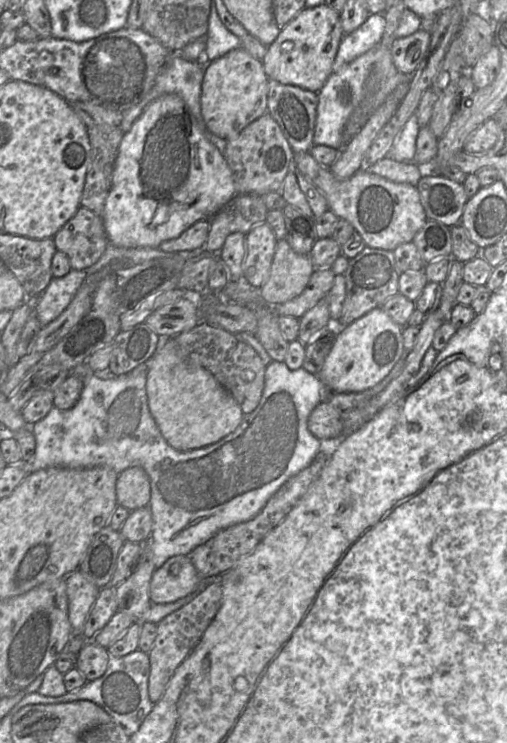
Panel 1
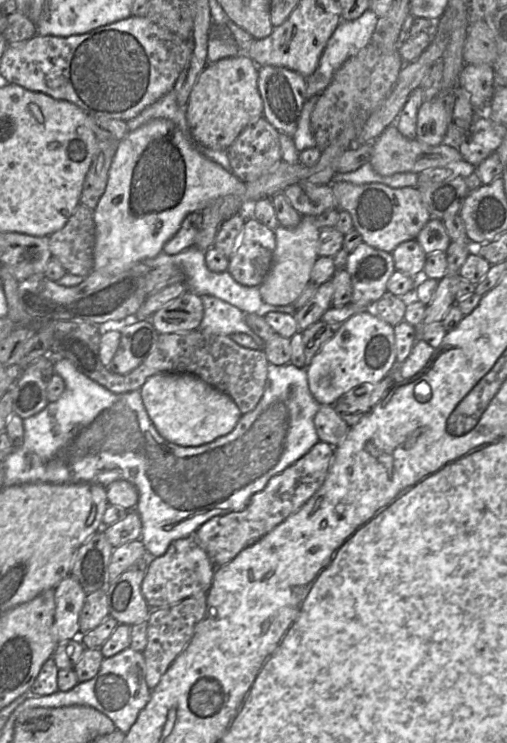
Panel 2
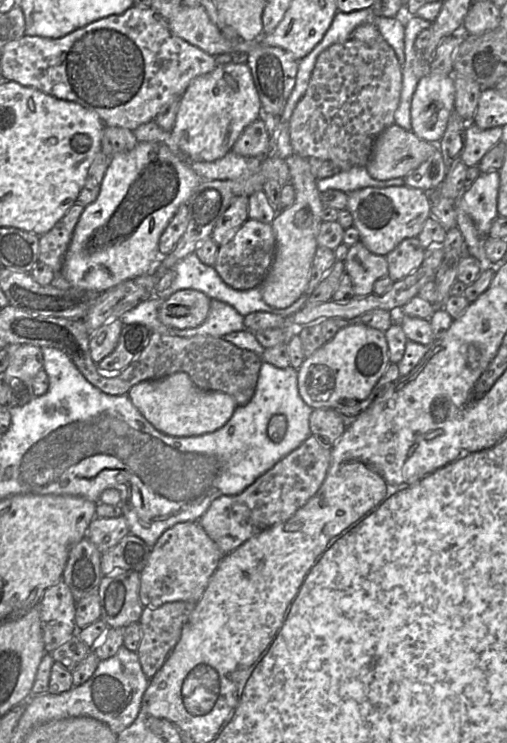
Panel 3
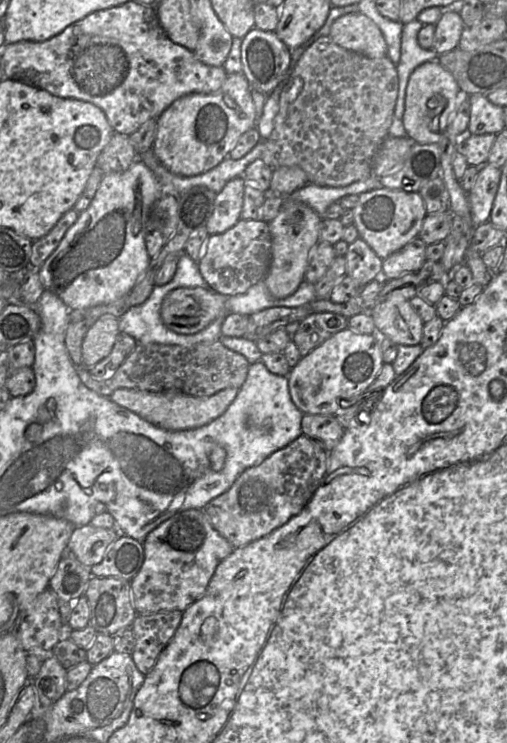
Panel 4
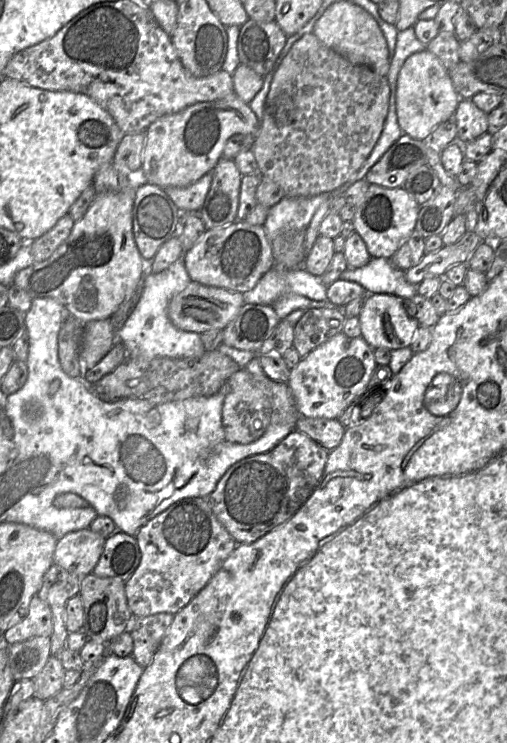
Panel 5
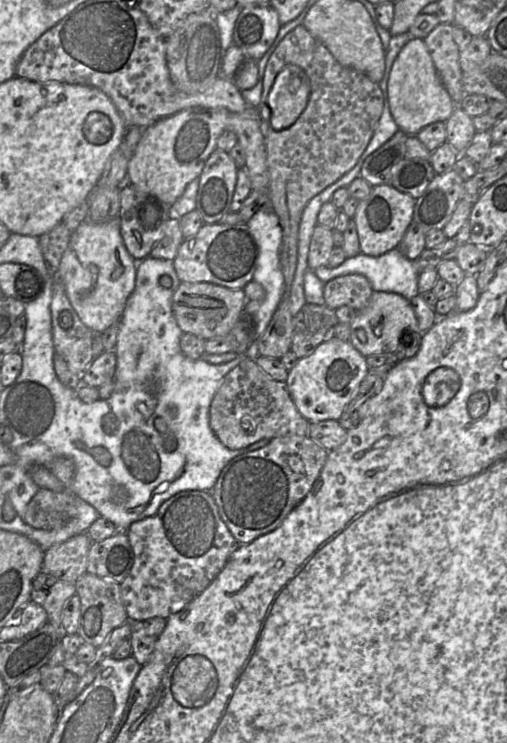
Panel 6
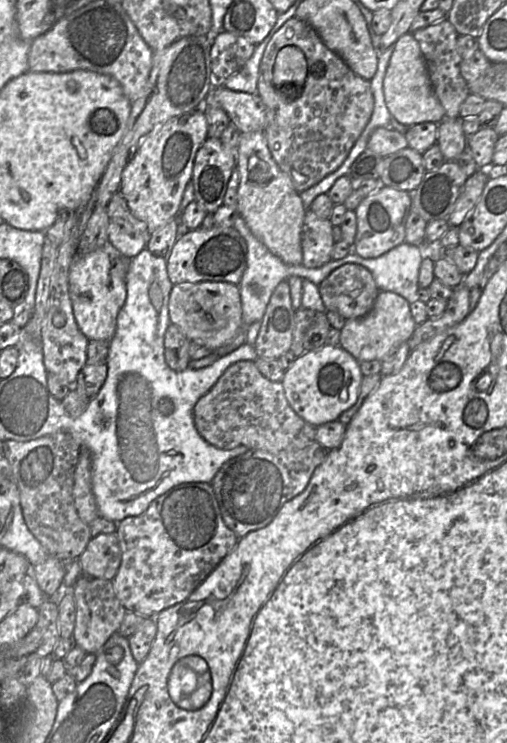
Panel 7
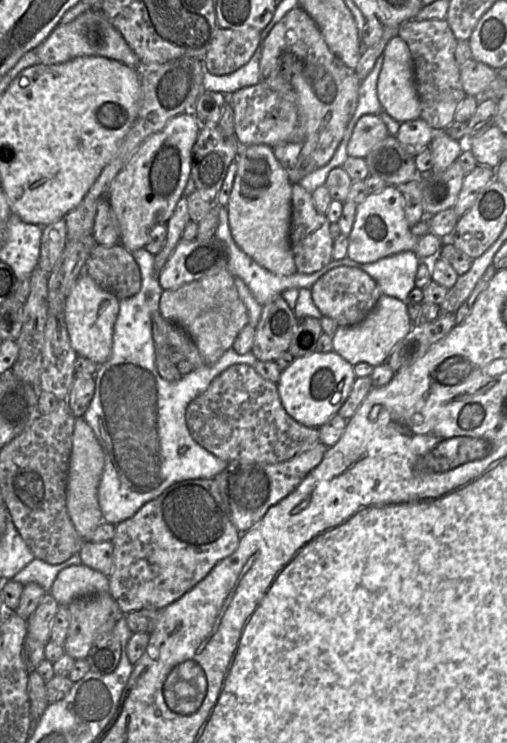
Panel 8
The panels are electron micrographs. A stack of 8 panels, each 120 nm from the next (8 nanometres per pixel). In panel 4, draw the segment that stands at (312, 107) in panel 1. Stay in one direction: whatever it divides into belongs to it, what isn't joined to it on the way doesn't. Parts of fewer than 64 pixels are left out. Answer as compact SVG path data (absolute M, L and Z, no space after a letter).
M255 26L242 39L241 61L242 73L251 88L268 96L288 78L291 69L291 50L277 37L275 32L263 31Z

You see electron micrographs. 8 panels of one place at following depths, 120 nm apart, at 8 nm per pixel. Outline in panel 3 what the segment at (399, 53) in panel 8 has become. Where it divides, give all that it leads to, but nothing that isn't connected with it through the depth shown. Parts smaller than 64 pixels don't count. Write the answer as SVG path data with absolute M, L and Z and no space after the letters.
M429 73L423 76L411 102L412 132L428 143L438 144L445 133L454 104L453 75Z

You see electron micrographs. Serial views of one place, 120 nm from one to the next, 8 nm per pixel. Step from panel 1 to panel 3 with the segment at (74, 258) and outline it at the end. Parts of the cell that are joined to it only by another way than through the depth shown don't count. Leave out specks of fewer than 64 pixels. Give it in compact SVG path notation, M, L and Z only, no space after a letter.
M75 203L49 232L39 236L39 262L50 267L55 274L62 269L64 256L83 210Z

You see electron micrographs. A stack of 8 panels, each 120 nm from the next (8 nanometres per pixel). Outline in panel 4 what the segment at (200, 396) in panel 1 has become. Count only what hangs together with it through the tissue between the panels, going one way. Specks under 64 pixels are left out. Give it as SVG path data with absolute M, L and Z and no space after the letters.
M121 388L115 390L109 398L156 426L179 431L204 426L221 416L234 401L238 390L237 388L227 388L209 397L193 397L177 390L147 392Z

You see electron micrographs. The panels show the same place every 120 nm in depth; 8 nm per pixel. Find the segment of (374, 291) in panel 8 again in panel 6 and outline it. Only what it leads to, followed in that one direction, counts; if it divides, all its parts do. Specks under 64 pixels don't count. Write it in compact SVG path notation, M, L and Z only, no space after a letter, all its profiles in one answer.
M361 274L335 277L325 283L323 288L325 305L333 310L348 306L360 311L366 306L372 293L368 279Z

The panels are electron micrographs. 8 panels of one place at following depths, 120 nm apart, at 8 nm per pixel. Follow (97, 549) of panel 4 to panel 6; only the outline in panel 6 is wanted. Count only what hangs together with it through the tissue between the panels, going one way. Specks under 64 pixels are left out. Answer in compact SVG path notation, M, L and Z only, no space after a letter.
M88 533L76 535L44 551L42 572L75 583L87 573L88 552L93 541Z

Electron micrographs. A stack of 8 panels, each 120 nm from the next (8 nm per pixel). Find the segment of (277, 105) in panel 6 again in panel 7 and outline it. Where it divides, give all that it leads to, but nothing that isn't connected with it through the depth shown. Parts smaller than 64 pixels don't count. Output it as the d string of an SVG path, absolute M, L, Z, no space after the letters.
M295 46L283 47L274 63L274 83L277 87L294 85L300 89L307 77L304 53Z

